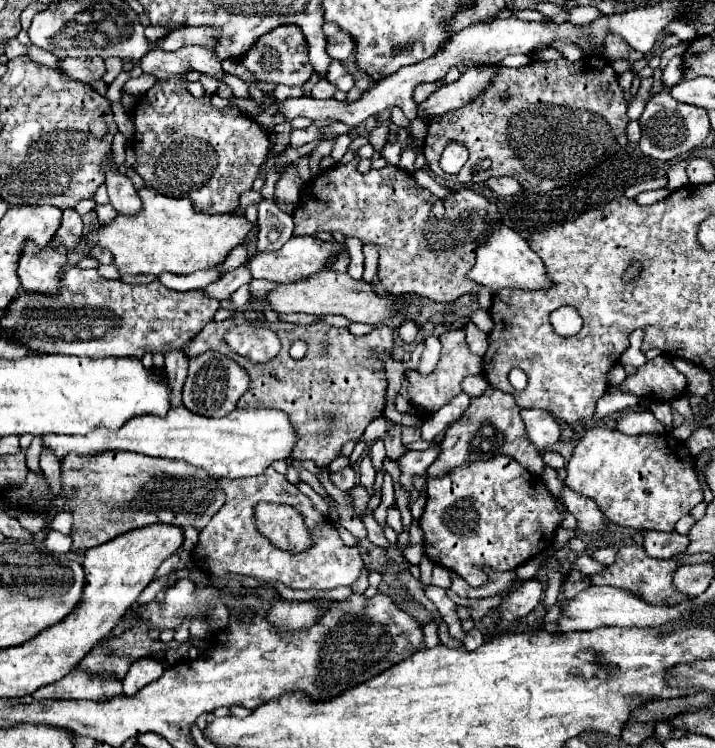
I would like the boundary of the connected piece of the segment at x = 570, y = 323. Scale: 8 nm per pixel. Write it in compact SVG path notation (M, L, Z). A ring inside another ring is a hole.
M562 306L550 314L550 323L560 336L574 336L582 328L582 318L572 306Z

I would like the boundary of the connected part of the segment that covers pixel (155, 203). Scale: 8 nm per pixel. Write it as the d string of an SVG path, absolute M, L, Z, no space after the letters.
M152 188L138 190L138 196L142 200L142 210L138 214L132 214L132 216L118 214L112 222L98 224L86 236L86 246L88 248L98 246L98 248L108 248L112 252L114 266L118 268L120 274L154 274L154 276L158 276L160 272L190 274L190 272L196 272L196 270L202 270L202 268L214 268L216 264L224 262L226 254L234 246L244 242L246 234L252 228L252 224L244 216L194 212L190 200L186 200L186 198L168 198L168 196L156 194Z

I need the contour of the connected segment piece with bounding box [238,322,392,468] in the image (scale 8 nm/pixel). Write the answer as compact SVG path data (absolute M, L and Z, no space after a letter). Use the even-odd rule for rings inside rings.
M276 322L276 324L270 324L270 328L278 334L278 338L282 342L282 350L278 352L276 358L272 358L266 364L256 364L256 362L246 360L244 356L238 356L238 360L250 374L250 388L246 392L246 404L238 404L238 408L242 408L242 410L246 410L246 408L278 408L278 410L286 412L294 430L296 430L296 436L298 436L298 442L292 448L292 456L300 462L314 460L318 466L328 468L332 460L342 456L342 446L346 442L358 440L362 436L364 428L374 418L384 414L384 390L386 390L384 364L380 364L380 360L376 360L376 358L370 358L366 352L370 348L390 352L392 350L392 330L384 324L380 324L366 336L354 336L354 334L350 334L348 328L334 328L334 326L328 326L322 322L316 322L310 326ZM294 340L302 340L308 344L308 352L300 360L294 360L288 354ZM328 414L336 418L334 426L328 426L328 422L324 420Z

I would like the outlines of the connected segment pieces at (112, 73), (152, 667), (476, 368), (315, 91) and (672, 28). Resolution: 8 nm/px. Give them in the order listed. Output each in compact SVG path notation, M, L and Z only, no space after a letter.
M108 58L106 60L106 74L104 74L104 82L106 84L112 84L114 78L122 72L122 60L120 58Z
M144 656L144 658L134 660L128 668L128 674L122 680L124 694L136 694L142 686L160 678L162 672L164 672L164 668L162 668L160 660L156 660L152 656Z
M458 328L458 330L448 330L440 336L440 342L442 342L442 354L440 354L440 360L438 360L438 368L430 374L420 374L416 370L408 370L406 372L406 380L408 380L408 398L410 398L410 404L422 414L422 416L432 416L434 412L438 412L442 406L450 404L460 392L462 392L462 380L466 376L472 376L472 374L482 374L482 358L480 356L474 356L470 350L468 350L468 344L466 344L466 332L464 328Z
M322 78L322 80L318 80L316 86L312 88L312 96L314 96L314 98L332 98L336 90L338 90L338 88L336 88L332 82L328 82L326 78Z
M672 22L658 35L657 41L662 41L671 33L677 35L682 42L690 42L697 36L694 26L683 22Z

